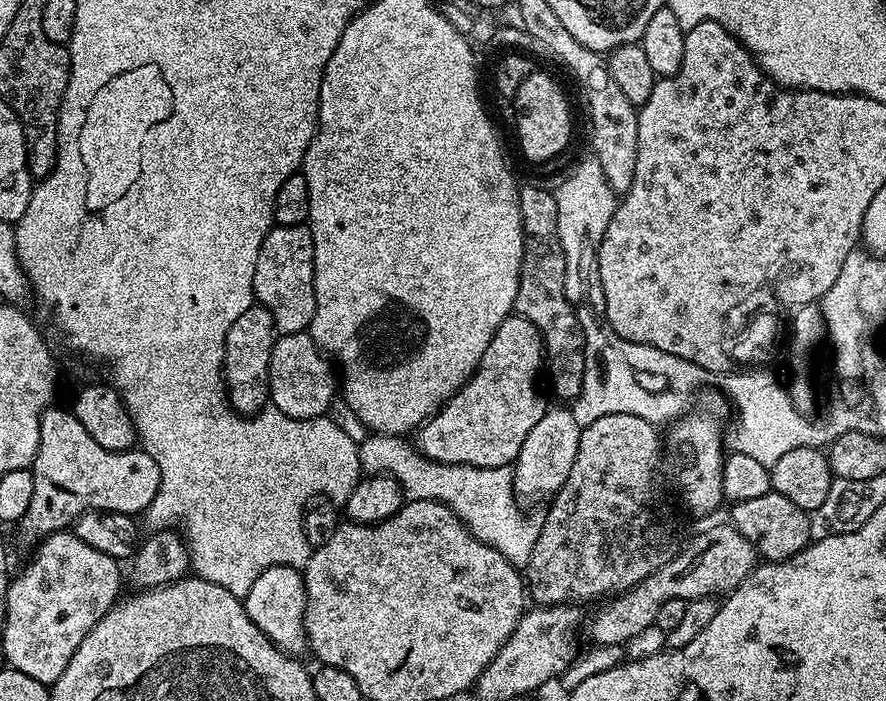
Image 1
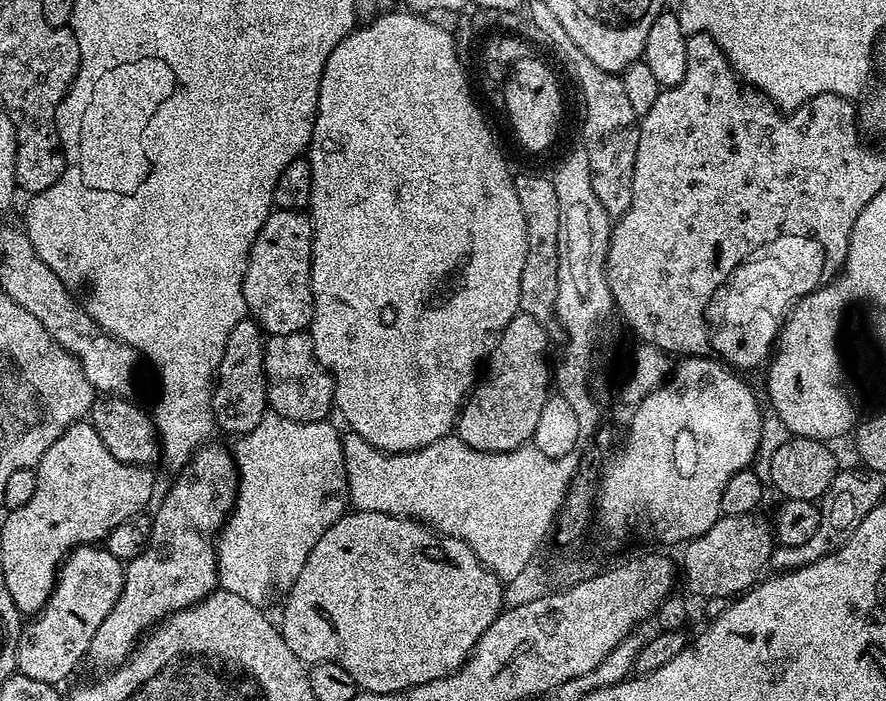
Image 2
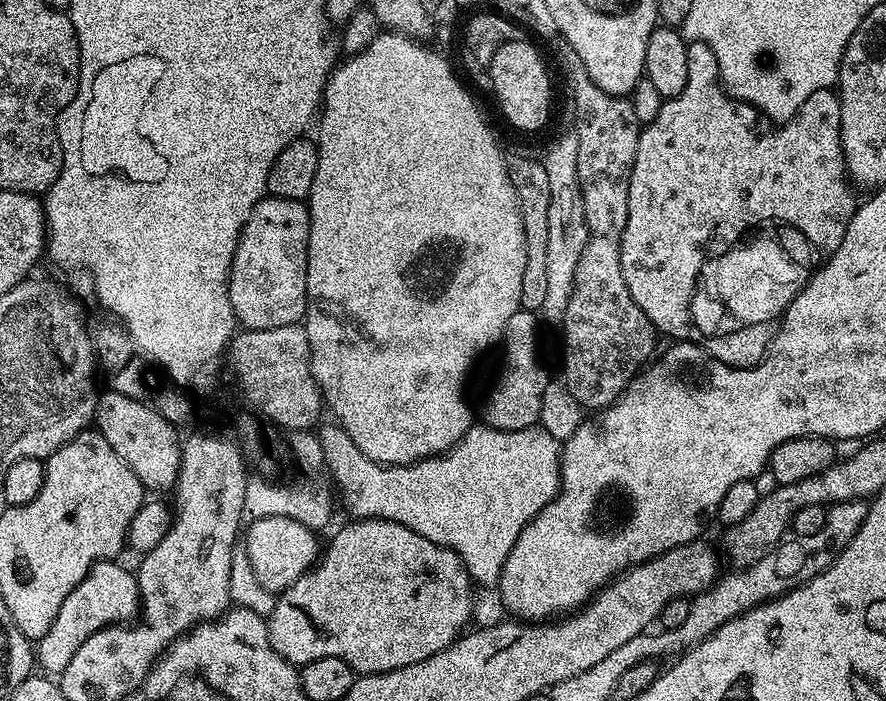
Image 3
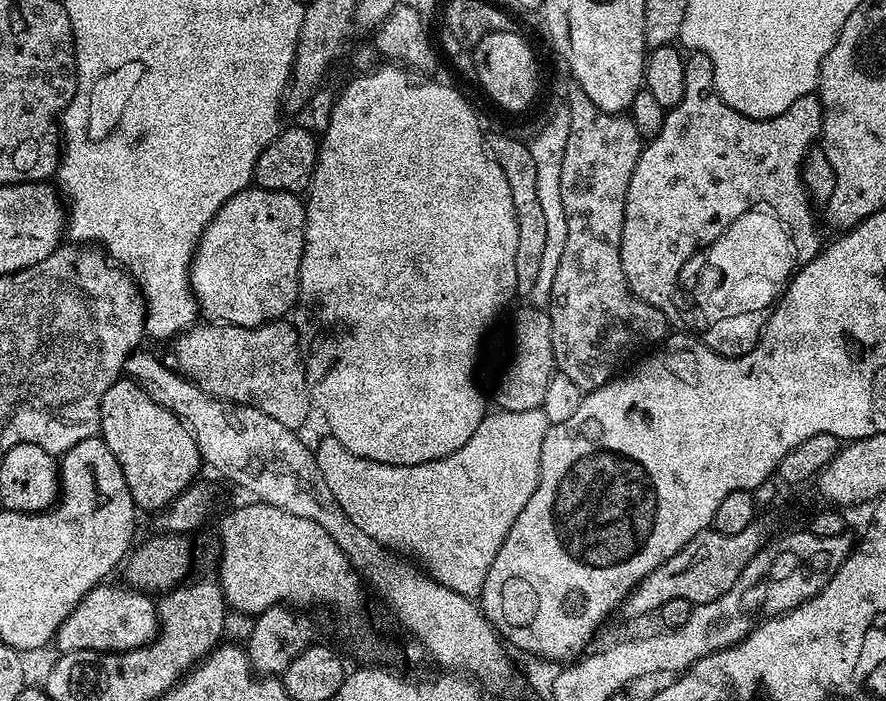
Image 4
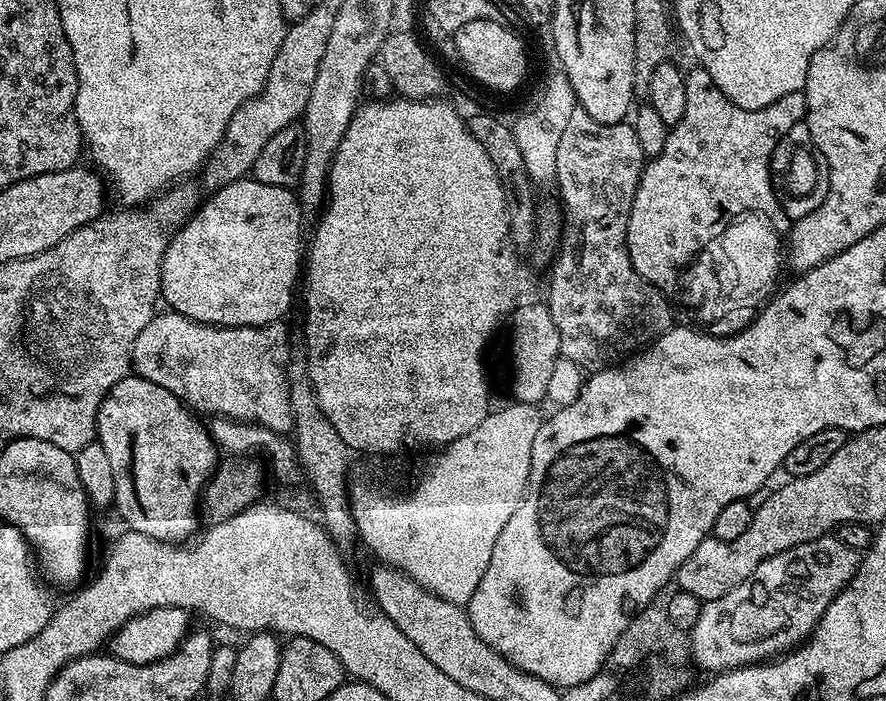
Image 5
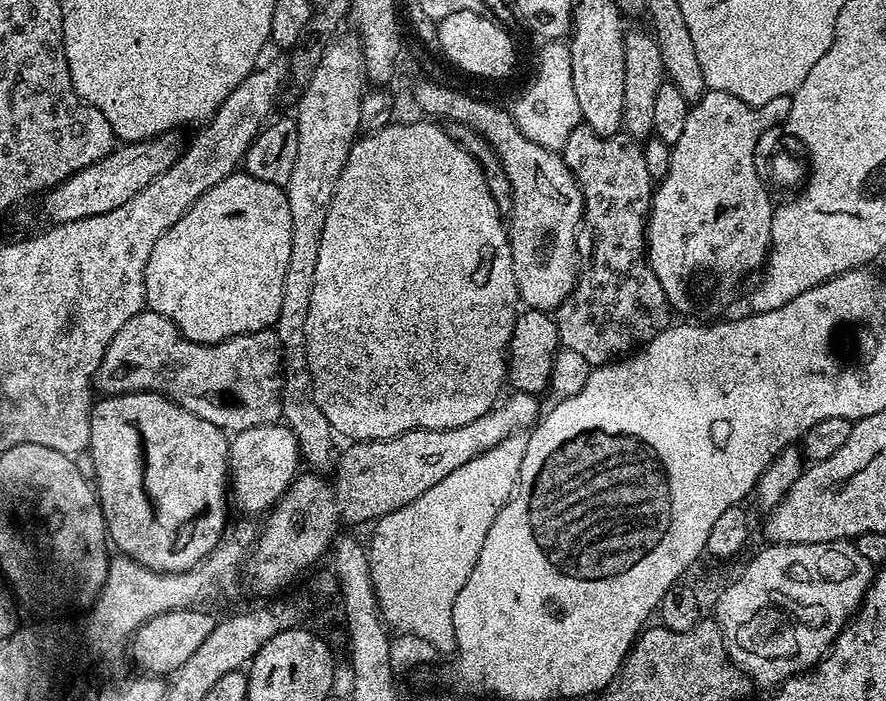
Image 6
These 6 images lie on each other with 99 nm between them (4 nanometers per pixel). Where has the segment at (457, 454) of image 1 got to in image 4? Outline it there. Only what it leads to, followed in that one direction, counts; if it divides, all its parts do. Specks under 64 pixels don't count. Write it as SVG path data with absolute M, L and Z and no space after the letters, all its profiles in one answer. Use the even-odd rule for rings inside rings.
M523 307L512 316L512 353L509 354L508 365L496 384L495 407L505 412L543 408L546 386L554 375L556 366L550 334L552 323L547 311L543 308Z

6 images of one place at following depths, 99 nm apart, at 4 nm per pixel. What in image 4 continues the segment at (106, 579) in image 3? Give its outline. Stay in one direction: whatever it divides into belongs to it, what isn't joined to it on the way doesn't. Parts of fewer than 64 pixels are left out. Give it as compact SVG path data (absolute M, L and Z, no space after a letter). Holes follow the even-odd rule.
M105 582L98 585L97 588L90 589L86 598L82 598L82 602L78 602L78 606L72 611L70 618L66 618L66 622L62 622L54 641L54 648L57 648L55 650L57 653L129 652L135 648L146 646L151 640L156 639L160 631L160 618L156 614L157 601L151 595L131 586L119 588L118 585L112 583Z

